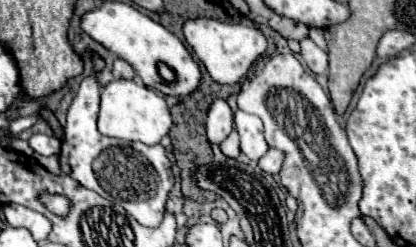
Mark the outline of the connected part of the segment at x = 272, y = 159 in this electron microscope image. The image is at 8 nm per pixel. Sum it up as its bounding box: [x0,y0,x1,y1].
[258,148,284,176]

